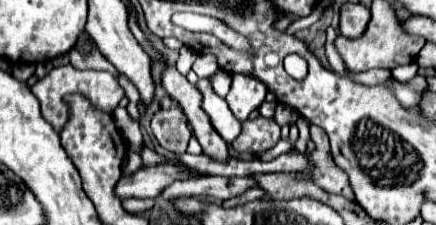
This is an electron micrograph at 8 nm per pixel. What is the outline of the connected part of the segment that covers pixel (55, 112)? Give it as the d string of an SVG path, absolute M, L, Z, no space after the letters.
M72 65L52 69L44 79L40 79L32 85L32 93L40 101L42 117L56 129L56 133L60 133L62 125L66 125L66 121L70 119L70 109L66 105L68 95L78 93L78 95L86 97L96 109L102 109L106 113L112 113L116 109L118 101L124 97L124 89L118 85L118 81L112 73L108 73L108 71L80 71L80 69L74 69Z

